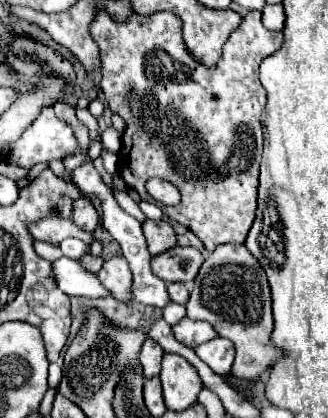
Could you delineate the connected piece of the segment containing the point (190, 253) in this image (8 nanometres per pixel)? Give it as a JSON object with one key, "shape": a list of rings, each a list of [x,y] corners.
{"shape":[[[176,246],[152,258],[152,272],[164,282],[192,282],[204,262],[196,248]]]}

